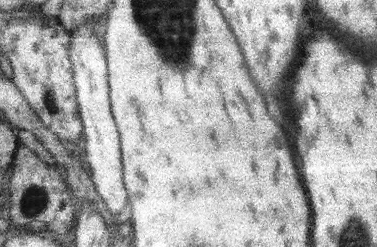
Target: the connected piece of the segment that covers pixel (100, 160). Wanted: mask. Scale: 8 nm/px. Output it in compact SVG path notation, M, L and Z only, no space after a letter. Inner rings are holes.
M92 24L79 25L72 30L69 56L73 61L74 83L77 87L77 100L81 109L82 123L85 125L85 149L90 166L92 181L96 191L103 197L106 205L116 218L130 205L129 191L125 186L125 169L121 151L121 133L117 126L111 105L109 84L109 61Z

